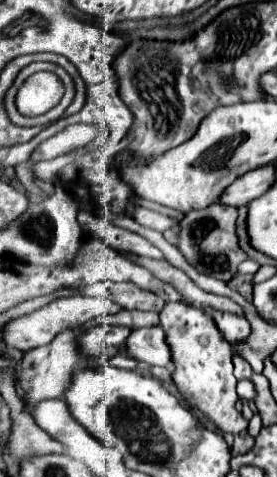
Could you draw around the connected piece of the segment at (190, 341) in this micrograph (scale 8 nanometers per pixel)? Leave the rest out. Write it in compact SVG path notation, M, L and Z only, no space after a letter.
M181 302L165 304L159 316L161 328L165 330L165 342L171 350L171 362L175 366L171 378L185 402L191 408L199 410L219 432L239 434L241 430L245 430L247 422L241 412L235 410L235 402L239 400L239 396L235 392L237 380L233 376L231 344L219 332L211 316Z

